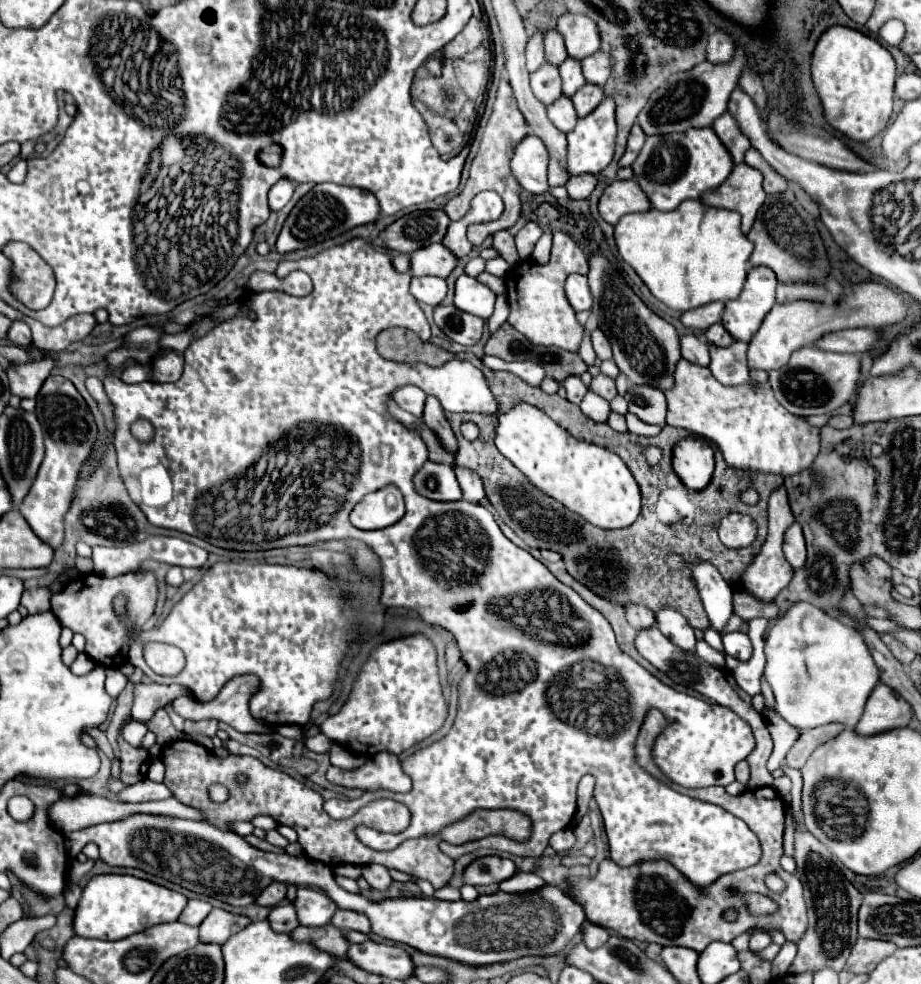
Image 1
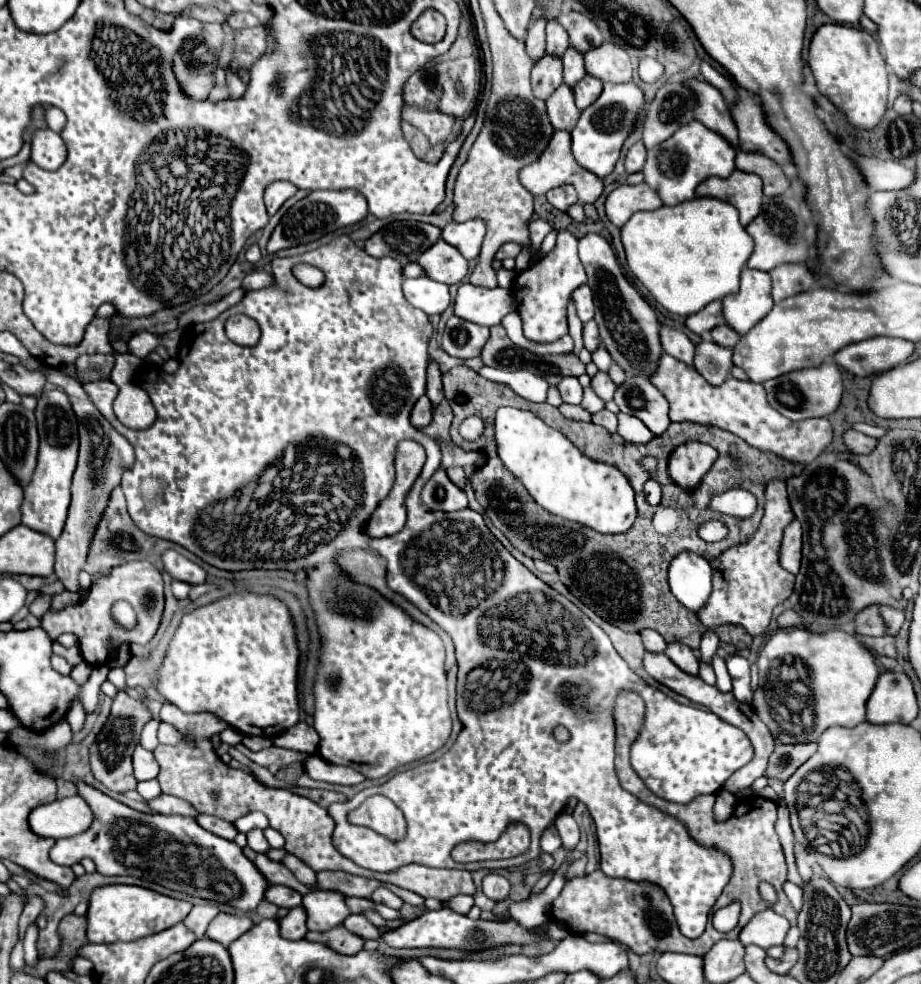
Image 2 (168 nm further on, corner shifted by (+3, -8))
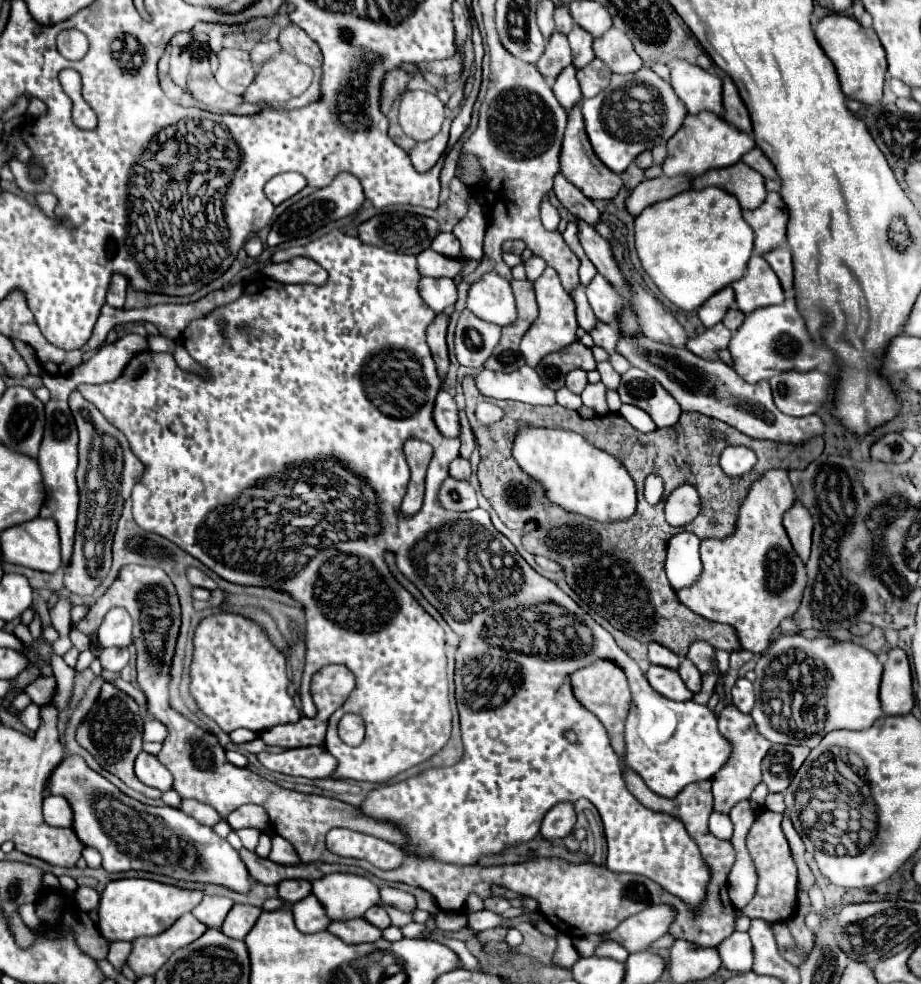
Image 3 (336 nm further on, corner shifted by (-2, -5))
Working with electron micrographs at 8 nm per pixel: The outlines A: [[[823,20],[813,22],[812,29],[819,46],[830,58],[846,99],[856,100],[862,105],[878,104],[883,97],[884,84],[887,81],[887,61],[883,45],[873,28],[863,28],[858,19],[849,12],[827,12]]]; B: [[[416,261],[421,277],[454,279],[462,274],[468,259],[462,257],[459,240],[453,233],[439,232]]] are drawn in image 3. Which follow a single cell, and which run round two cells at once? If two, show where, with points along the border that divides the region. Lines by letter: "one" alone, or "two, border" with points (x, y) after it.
A: one
B: two, border (429, 247), (445, 255), (461, 257)

